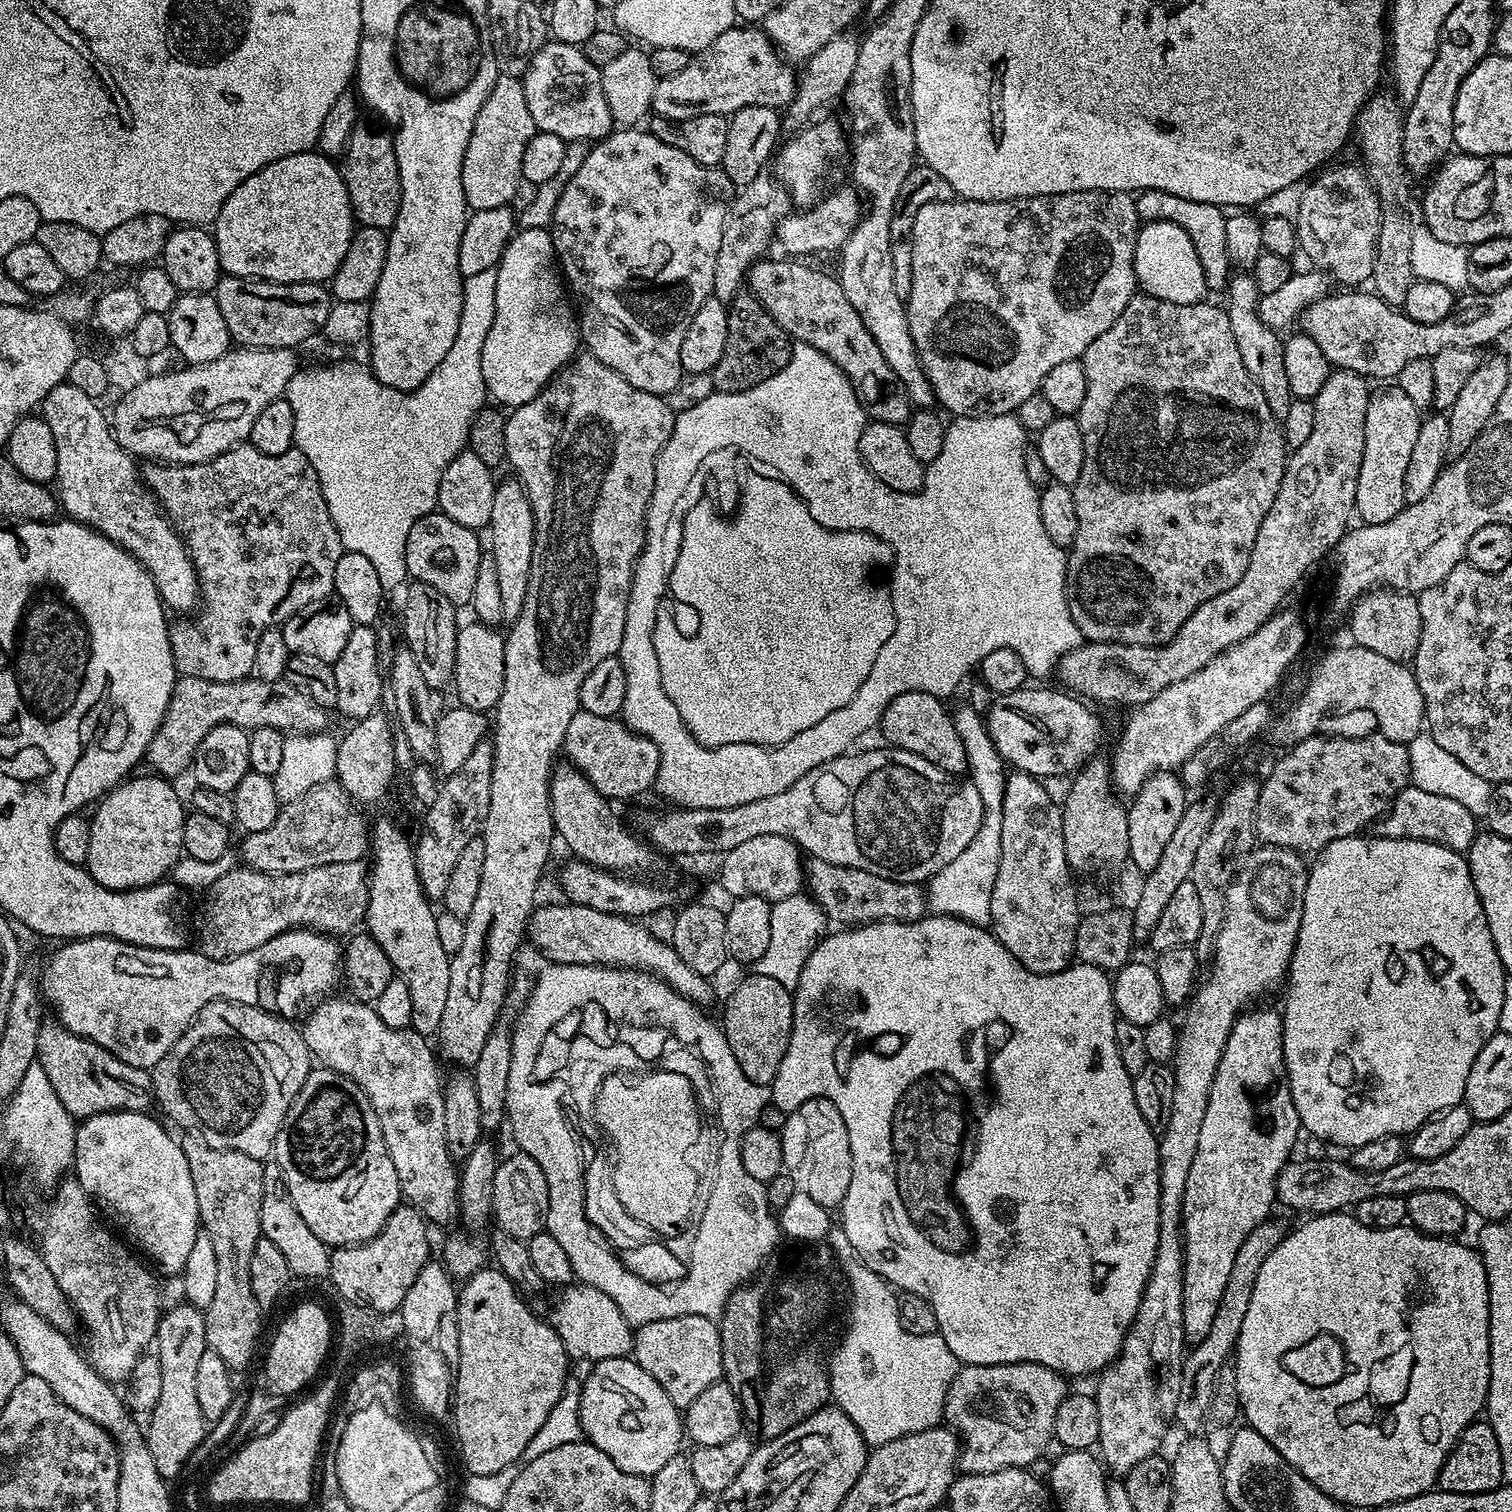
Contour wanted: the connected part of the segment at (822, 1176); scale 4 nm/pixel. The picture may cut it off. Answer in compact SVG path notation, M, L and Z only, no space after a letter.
M826 1098L807 1099L794 1111L785 1115L785 1122L780 1127L780 1140L783 1156L783 1171L789 1176L792 1187L797 1193L813 1198L824 1208L837 1209L843 1203L846 1191L850 1188L850 1177L853 1173L853 1155L850 1154L849 1130L845 1119L838 1111L838 1106Z

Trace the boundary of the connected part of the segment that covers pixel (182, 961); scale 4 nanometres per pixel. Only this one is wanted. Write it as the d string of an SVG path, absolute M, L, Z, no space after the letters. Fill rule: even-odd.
M291 928L258 946L258 950L231 956L228 960L215 960L199 950L171 952L143 948L111 940L109 936L64 942L57 948L60 949L49 958L44 973L41 971L38 976L39 991L47 1003L48 1000L52 1003L55 1019L75 1036L110 1050L114 1058L149 1070L167 1054L174 1042L178 1042L178 1038L182 1038L196 1015L210 1002L229 1000L285 1018L296 1018L305 1011L303 1008L307 1004L323 1001L331 993L328 991L342 980L341 945L333 937L310 928Z

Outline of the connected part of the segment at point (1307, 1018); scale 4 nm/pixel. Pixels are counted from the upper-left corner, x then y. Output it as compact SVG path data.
M1361 834L1330 842L1330 846L1315 853L1313 860L1316 861L1311 861L1308 869L1302 922L1288 967L1288 993L1284 996L1282 1007L1284 1061L1294 1110L1298 1110L1301 1129L1308 1136L1317 1136L1328 1146L1337 1144L1340 1148L1351 1150L1366 1146L1366 1142L1374 1142L1374 1138L1404 1138L1433 1116L1463 1101L1470 1066L1474 1066L1474 1058L1478 1058L1482 1046L1486 1046L1488 1039L1500 1027L1506 973L1498 958L1498 950L1494 950L1494 938L1490 938L1490 926L1474 890L1470 866L1461 853L1430 842L1388 840L1384 836Z

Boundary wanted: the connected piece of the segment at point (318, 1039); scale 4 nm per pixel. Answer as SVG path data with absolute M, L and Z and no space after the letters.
M351 998L332 999L325 999L315 1009L317 1012L313 1016L303 1017L304 1041L312 1051L315 1063L350 1078L366 1094L370 1106L374 1106L374 1114L378 1114L378 1126L382 1126L382 1138L386 1142L390 1162L394 1162L394 1170L398 1170L401 1197L411 1207L417 1208L425 1221L433 1225L455 1225L460 1214L460 1172L457 1161L446 1150L444 1086L442 1072L440 1076L441 1065L433 1045L431 1048L428 1045L431 1043L411 1028L386 1026L386 1022L378 1018L371 1003Z

